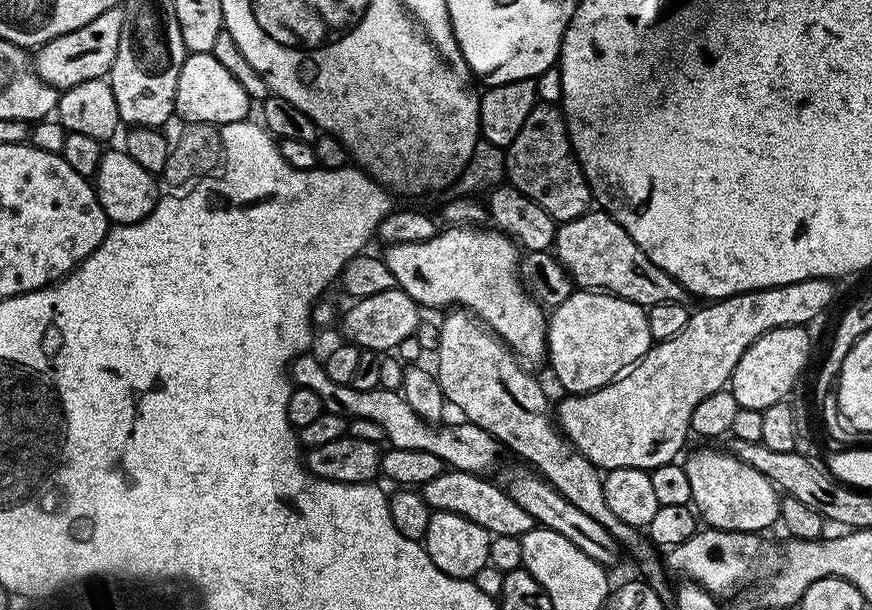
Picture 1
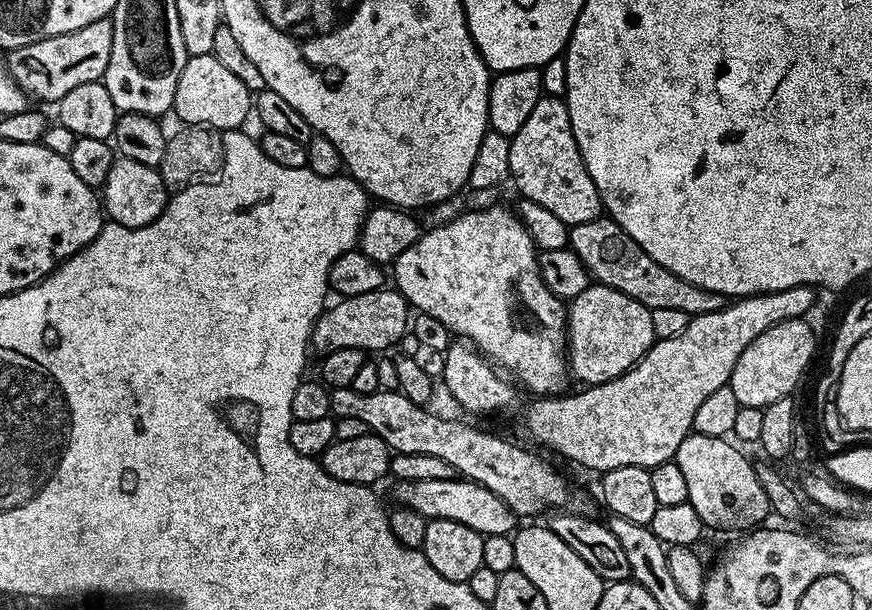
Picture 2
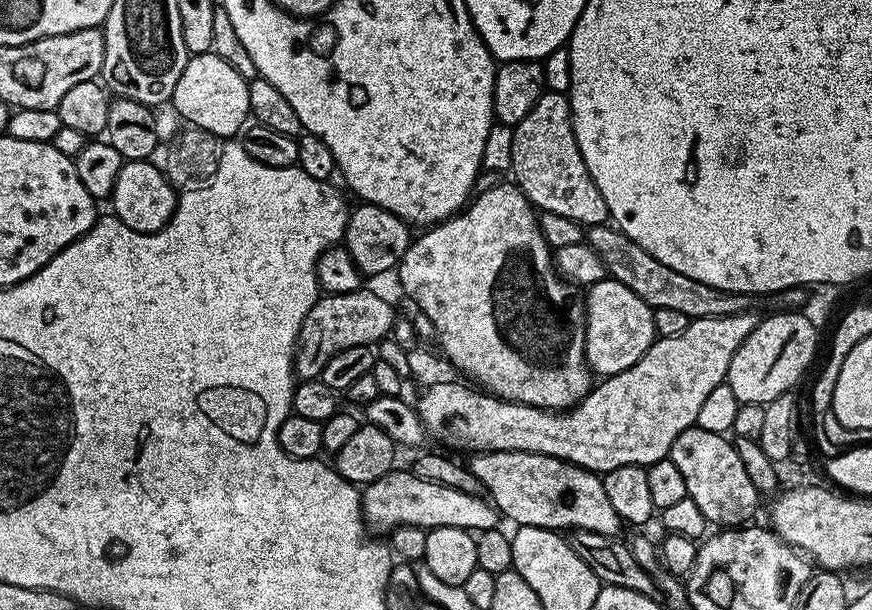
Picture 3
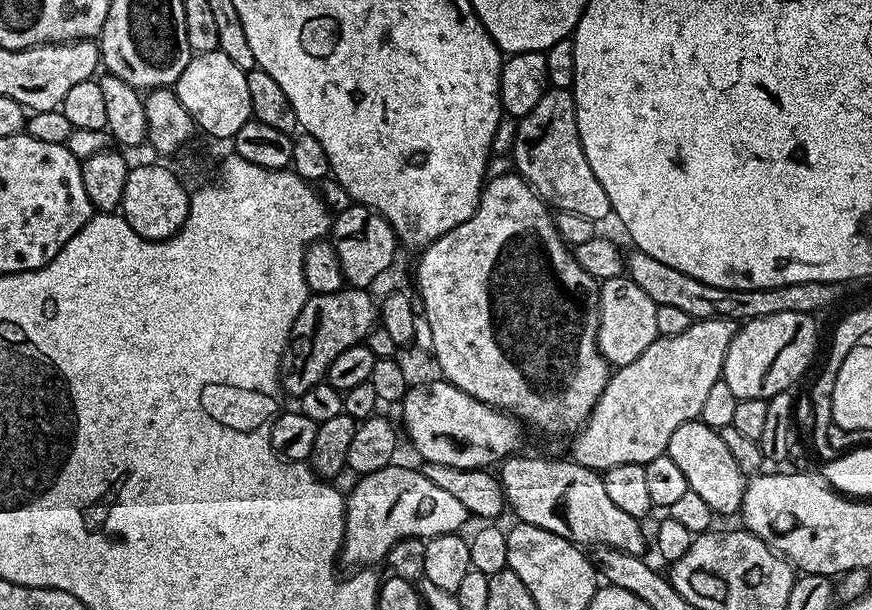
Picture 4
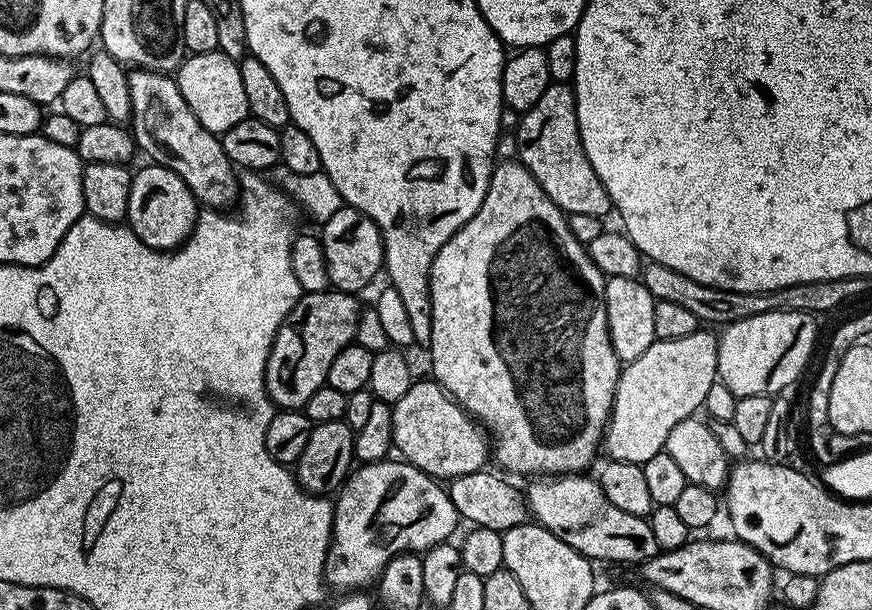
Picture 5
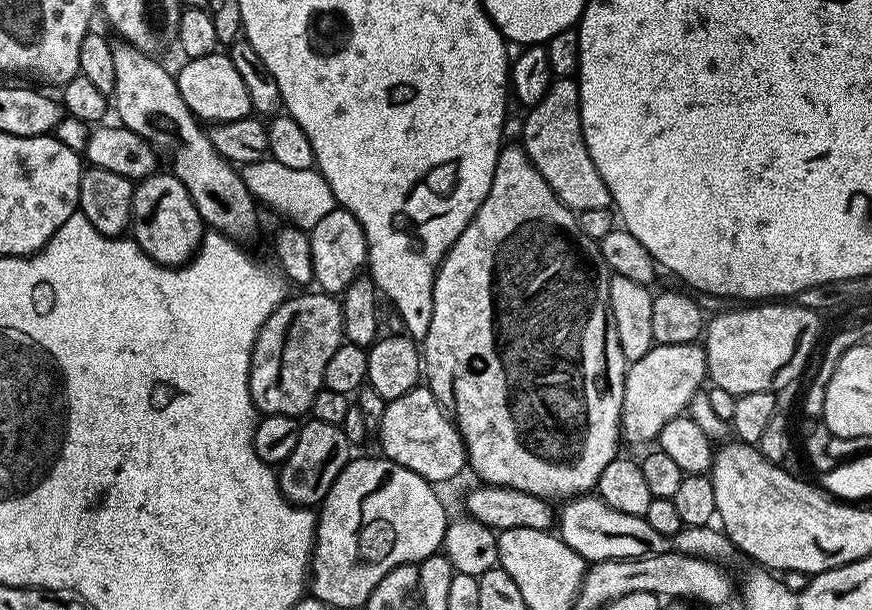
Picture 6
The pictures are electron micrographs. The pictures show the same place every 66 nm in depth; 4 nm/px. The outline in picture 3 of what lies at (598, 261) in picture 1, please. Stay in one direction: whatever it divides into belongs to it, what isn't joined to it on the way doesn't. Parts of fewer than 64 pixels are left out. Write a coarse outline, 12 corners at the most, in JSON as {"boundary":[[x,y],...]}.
{"boundary":[[608,224],[586,243],[653,310],[689,321],[747,312],[753,297],[694,282]]}

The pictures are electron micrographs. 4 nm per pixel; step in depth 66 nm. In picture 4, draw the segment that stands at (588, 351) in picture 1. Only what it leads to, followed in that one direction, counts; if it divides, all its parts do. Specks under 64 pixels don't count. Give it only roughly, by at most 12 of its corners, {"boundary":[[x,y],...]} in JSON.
{"boundary":[[626,274],[599,289],[598,350],[618,369],[658,339],[657,304]]}

